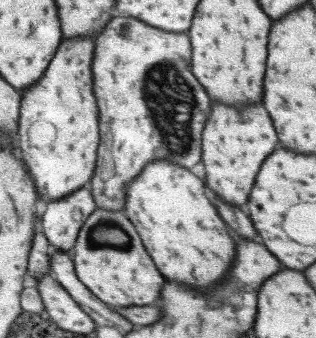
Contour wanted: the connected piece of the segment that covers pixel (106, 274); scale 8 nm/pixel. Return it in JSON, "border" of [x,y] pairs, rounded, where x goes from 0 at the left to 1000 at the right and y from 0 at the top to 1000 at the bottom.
{"border":[[[301,615],[247,680],[228,740],[241,822],[345,908],[462,905],[500,888],[519,822],[487,793],[437,689],[386,624]]]}

